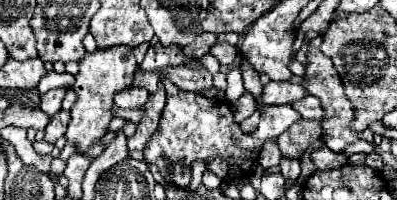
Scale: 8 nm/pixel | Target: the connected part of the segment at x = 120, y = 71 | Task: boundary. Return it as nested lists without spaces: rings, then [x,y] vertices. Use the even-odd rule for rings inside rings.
[[[127,46],[95,50],[93,54],[85,54],[79,60],[79,74],[75,76],[77,80],[73,84],[73,90],[77,92],[77,102],[71,108],[69,128],[65,132],[67,142],[75,144],[79,154],[89,156],[89,146],[93,146],[93,142],[101,142],[101,138],[107,134],[107,126],[113,120],[113,94],[133,86],[133,72],[137,68],[132,49]]]

